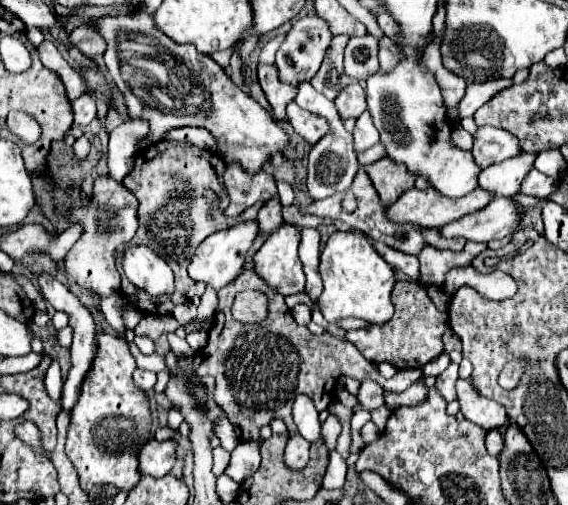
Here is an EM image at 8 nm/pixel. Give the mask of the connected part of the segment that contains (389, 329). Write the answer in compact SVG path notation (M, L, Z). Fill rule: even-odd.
M414 280L396 282L392 290L392 302L396 312L390 322L362 330L348 330L348 340L370 362L390 362L396 368L422 368L444 350L442 336L449 327L448 314L439 312L426 290Z

